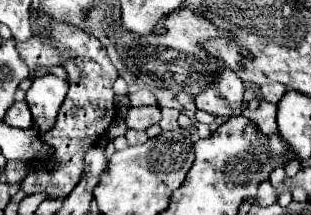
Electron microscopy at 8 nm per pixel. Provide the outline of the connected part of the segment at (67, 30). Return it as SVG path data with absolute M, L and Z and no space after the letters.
M63 23L51 25L51 35L55 37L55 45L59 45L59 49L71 49L71 61L63 65L69 75L67 79L69 93L61 105L55 127L41 135L41 139L51 147L51 161L29 163L29 173L21 181L21 189L27 195L47 191L51 199L65 199L81 181L85 169L83 157L87 149L99 141L99 137L109 129L109 125L117 117L117 109L113 101L115 93L111 89L117 79L117 69L113 67L107 49L93 35L79 29L71 29L71 25L63 25Z

